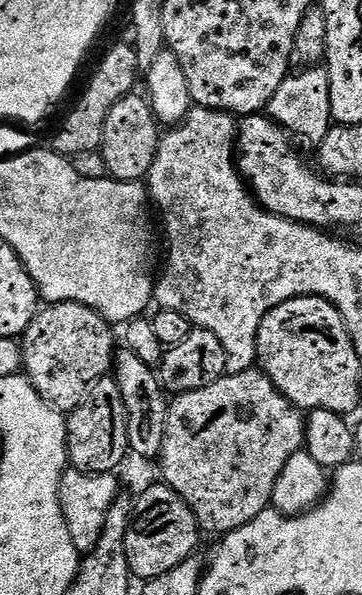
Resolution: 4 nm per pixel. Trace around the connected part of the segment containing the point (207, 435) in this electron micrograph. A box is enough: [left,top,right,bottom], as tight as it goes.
[159,371,307,534]

